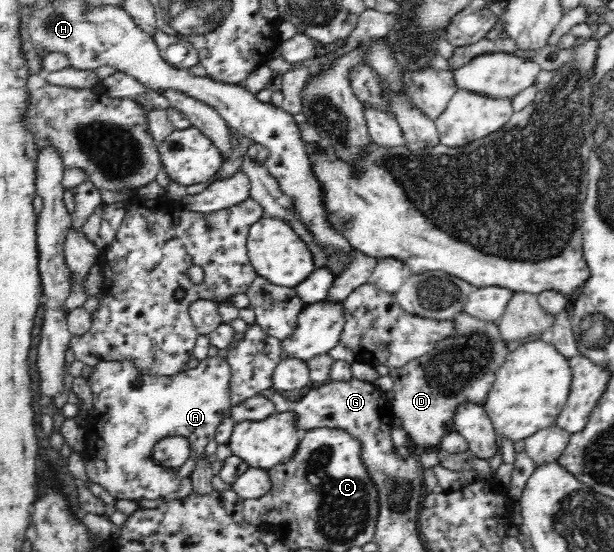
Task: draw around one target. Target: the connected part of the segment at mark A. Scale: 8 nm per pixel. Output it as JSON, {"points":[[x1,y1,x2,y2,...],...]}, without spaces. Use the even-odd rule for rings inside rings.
{"points":[[218,355,205,358,195,368,166,376,145,372,132,358,98,361,93,366,91,375,85,377,94,401,89,413,89,435,82,452,89,481,103,487,117,501,164,499,166,495,177,492,181,481,190,476,207,443,213,441,216,427,230,413,230,375,230,365,226,358],[167,437,184,437,190,447,189,457,176,468,159,464,153,458,155,445]]}

